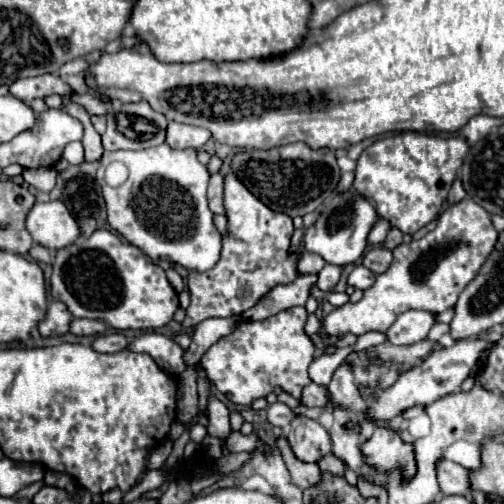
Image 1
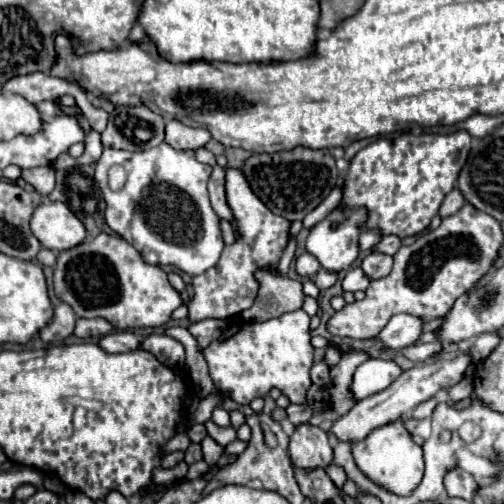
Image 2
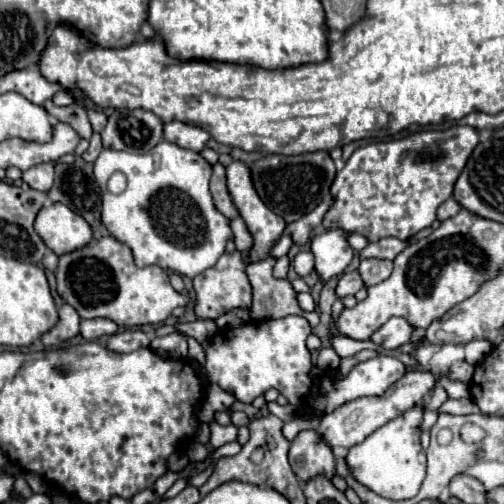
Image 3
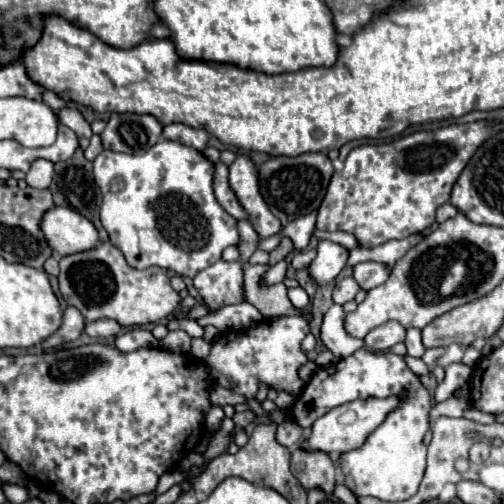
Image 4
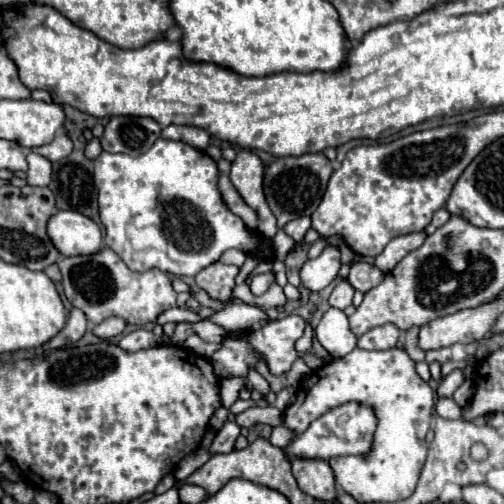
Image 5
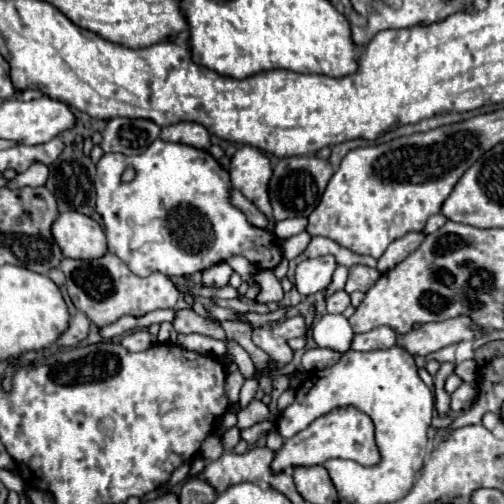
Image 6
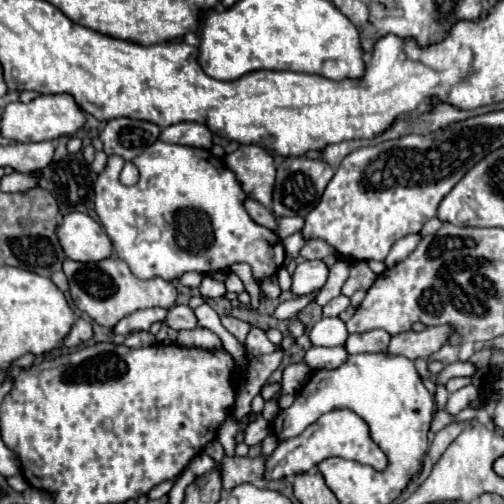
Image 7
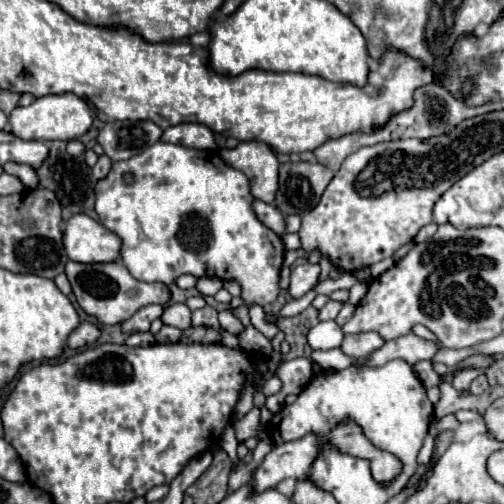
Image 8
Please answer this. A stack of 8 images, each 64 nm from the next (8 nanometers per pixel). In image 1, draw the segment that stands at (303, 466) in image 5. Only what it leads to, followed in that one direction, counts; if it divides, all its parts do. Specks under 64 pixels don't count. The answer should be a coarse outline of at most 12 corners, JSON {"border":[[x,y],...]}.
{"border":[[294,416],[286,438],[300,462],[332,452],[316,420]]}

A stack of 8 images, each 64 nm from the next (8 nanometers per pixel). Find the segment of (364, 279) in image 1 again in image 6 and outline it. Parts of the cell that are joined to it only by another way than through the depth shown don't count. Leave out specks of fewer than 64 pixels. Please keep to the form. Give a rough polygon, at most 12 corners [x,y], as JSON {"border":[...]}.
{"border":[[344,290],[326,300],[330,314],[340,314],[350,306]]}

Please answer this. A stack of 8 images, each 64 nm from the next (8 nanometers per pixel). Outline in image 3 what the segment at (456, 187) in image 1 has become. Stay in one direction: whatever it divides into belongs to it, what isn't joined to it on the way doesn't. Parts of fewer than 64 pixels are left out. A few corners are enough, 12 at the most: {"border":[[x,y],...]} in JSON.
{"border":[[454,198],[438,208],[438,220],[446,220],[460,212],[460,204]]}

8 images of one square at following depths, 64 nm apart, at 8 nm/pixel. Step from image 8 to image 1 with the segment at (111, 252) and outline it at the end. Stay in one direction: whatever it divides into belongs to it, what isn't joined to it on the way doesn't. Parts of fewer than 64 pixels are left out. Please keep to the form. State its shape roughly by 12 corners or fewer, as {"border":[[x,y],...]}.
{"border":[[60,200],[36,202],[26,228],[36,244],[60,250],[80,226]]}

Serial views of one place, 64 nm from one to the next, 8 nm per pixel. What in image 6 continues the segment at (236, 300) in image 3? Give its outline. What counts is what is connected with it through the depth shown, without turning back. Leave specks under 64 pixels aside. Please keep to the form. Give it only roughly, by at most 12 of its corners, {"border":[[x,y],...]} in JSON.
{"border":[[226,262],[202,272],[202,282],[226,286],[232,268]]}

